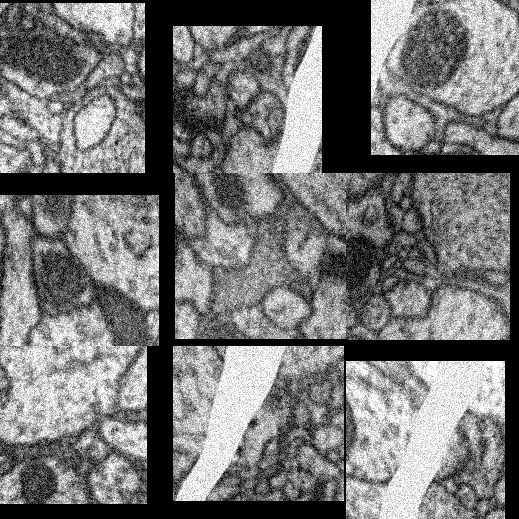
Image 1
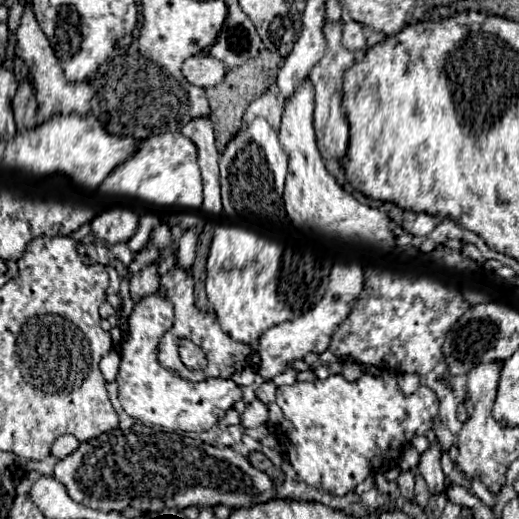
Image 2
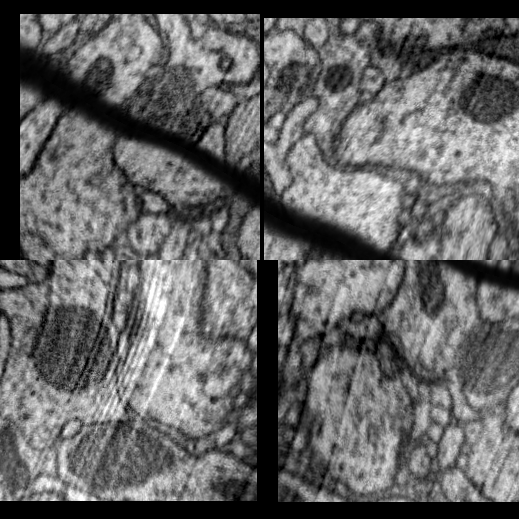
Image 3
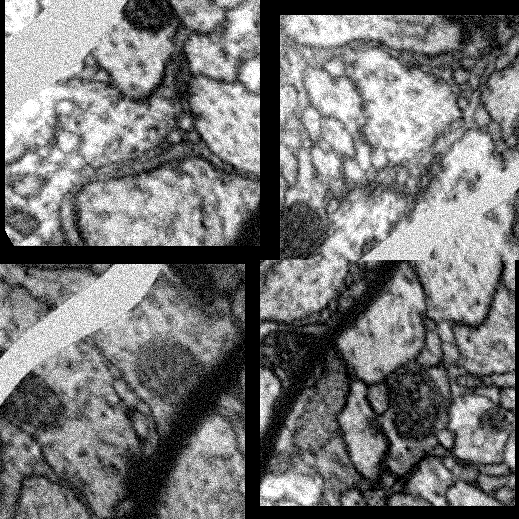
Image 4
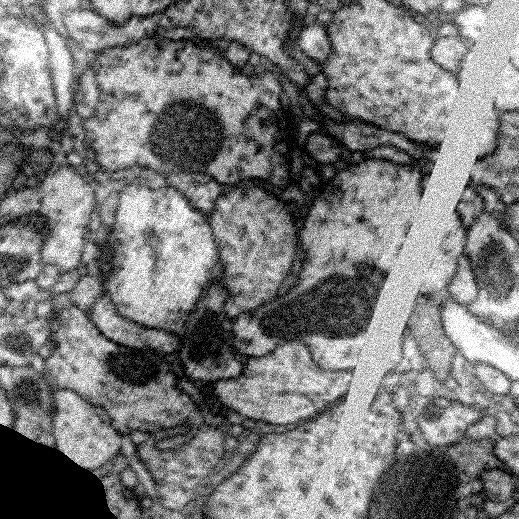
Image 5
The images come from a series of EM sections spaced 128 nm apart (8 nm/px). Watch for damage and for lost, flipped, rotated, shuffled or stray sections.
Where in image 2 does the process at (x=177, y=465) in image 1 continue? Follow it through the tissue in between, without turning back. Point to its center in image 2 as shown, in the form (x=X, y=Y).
(x=351, y=370)

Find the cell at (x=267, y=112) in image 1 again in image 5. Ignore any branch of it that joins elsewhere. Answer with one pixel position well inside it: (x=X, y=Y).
(x=374, y=210)

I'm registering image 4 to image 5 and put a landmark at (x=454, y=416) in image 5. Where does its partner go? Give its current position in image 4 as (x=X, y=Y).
(x=281, y=479)

